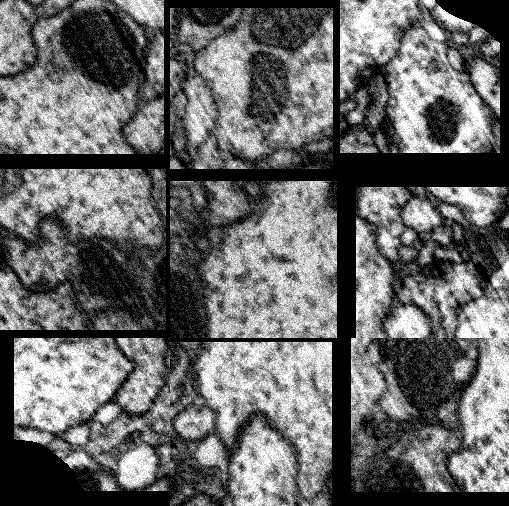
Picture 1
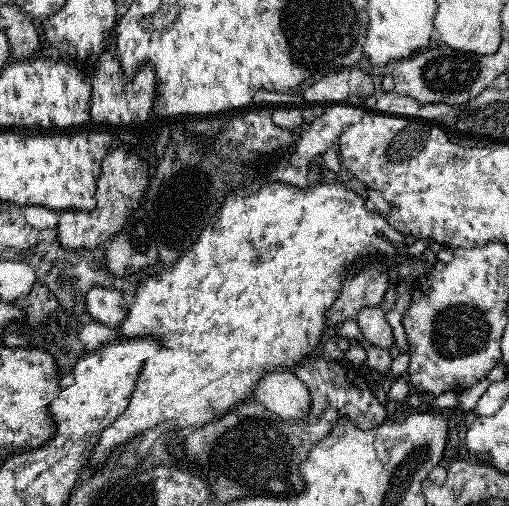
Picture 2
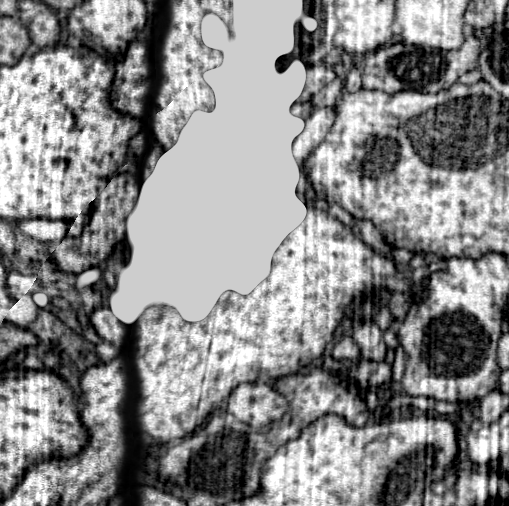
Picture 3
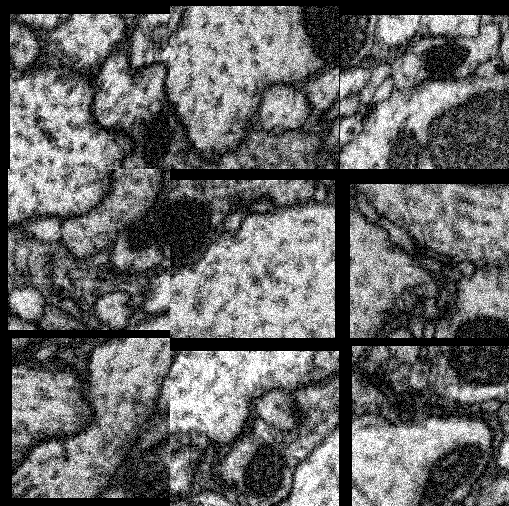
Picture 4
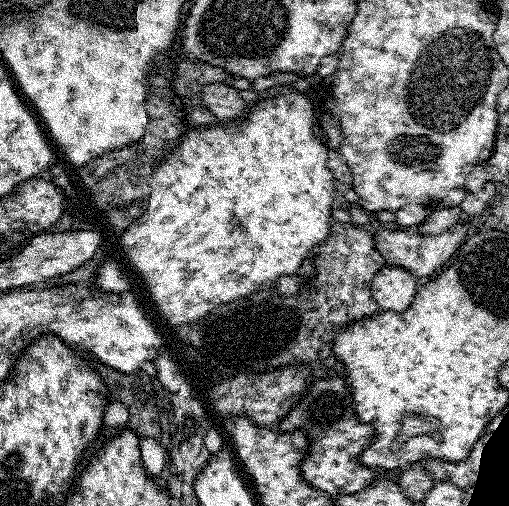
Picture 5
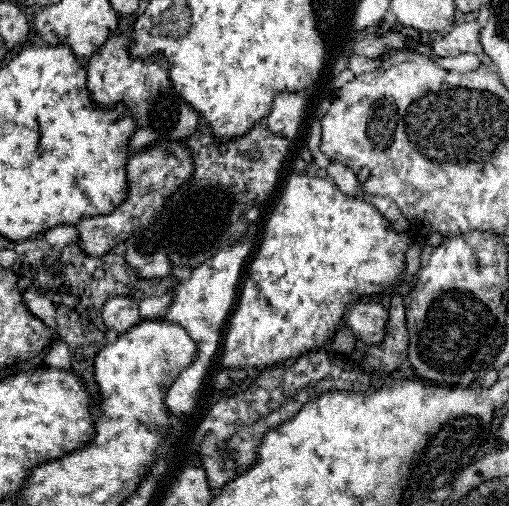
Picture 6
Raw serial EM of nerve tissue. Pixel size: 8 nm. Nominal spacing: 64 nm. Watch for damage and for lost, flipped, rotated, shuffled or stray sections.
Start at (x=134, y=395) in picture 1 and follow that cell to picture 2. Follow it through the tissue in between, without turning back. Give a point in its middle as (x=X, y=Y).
(x=122, y=179)

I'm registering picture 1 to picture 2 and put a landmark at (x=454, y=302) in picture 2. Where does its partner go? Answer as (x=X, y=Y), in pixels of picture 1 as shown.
(x=418, y=106)

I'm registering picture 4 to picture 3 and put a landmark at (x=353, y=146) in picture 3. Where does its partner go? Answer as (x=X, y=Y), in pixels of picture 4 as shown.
(x=381, y=151)

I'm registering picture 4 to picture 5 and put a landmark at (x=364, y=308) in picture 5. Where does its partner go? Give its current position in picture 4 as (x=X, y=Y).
(x=247, y=132)

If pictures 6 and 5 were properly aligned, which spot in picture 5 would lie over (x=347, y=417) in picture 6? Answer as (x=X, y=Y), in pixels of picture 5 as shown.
(x=129, y=106)

